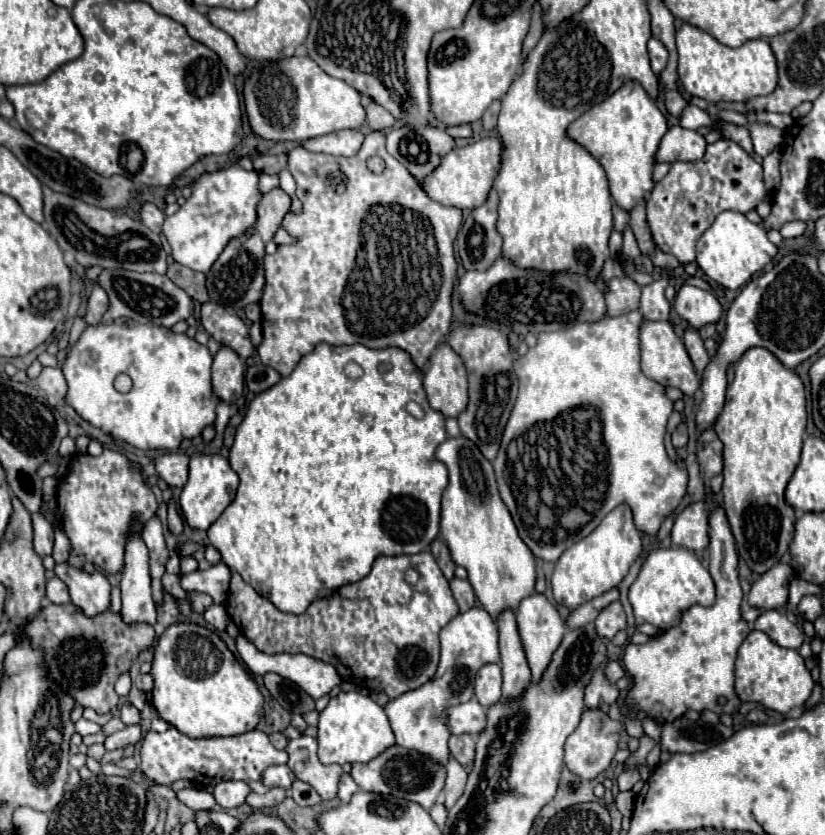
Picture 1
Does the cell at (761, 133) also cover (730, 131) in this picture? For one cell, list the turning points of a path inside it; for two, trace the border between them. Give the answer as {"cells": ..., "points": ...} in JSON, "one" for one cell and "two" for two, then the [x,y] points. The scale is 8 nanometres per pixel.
{"cells":"two","points":[[746,126],[748,128],[755,152],[759,156],[762,156],[764,158]]}

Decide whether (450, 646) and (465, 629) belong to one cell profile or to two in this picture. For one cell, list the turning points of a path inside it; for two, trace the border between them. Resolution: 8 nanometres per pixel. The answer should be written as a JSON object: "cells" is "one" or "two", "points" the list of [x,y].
{"cells":"one","points":[[453,635]]}

